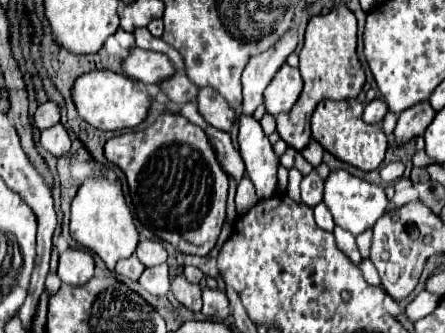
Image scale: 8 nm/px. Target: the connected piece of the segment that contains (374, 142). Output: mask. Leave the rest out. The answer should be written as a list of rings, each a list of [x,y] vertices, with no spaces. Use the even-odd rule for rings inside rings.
[[[323,100],[311,118],[311,130],[313,130],[313,140],[317,140],[327,152],[331,152],[337,160],[347,162],[359,170],[371,172],[375,170],[387,152],[387,136],[383,134],[381,126],[375,124],[365,124],[363,122],[363,104],[357,100]]]

